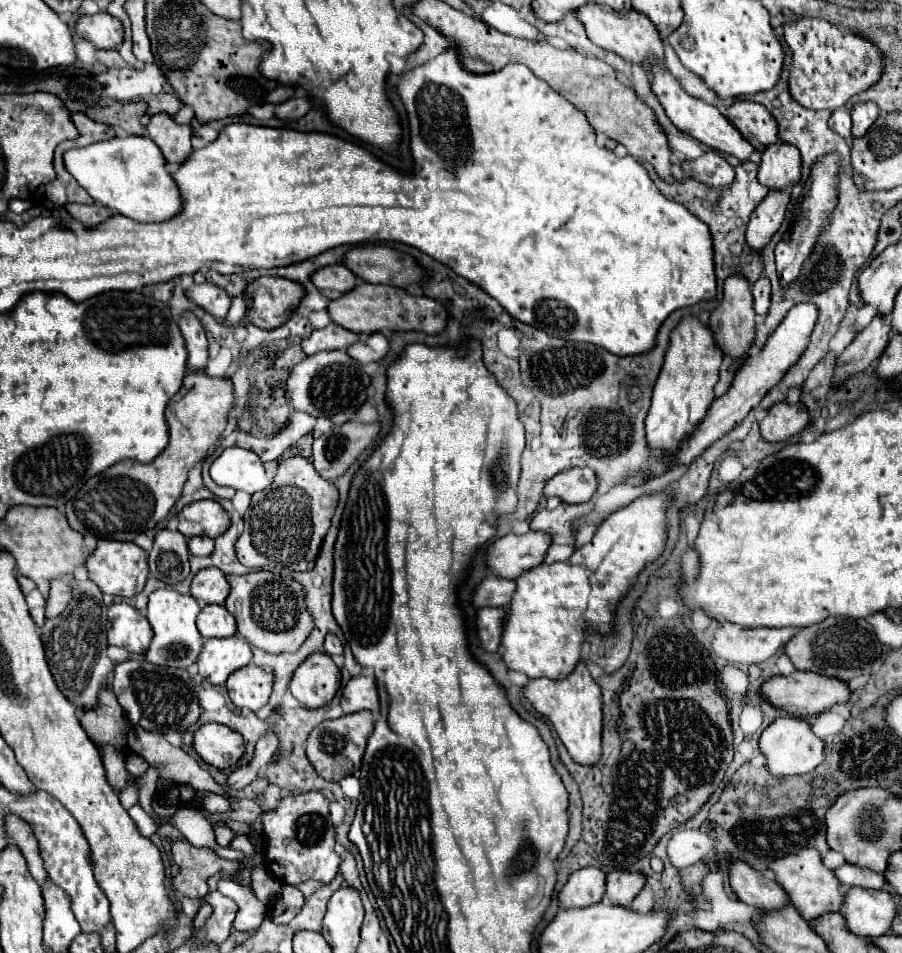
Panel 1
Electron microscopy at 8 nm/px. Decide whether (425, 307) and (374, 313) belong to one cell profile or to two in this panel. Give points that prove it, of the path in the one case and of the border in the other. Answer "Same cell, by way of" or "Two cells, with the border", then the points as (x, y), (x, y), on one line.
Same cell, by way of (399, 310)

